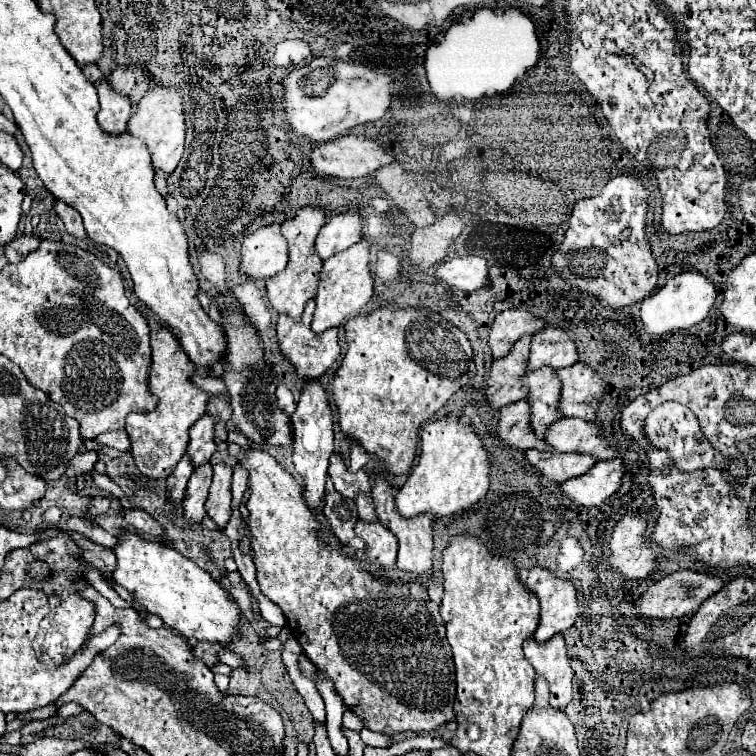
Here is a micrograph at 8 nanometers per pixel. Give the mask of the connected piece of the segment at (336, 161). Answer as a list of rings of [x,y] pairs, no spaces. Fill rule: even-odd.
[[[349,134],[349,136],[339,136],[339,138],[335,138],[335,140],[329,140],[329,142],[327,142],[327,140],[315,140],[315,144],[319,144],[319,142],[325,142],[325,144],[317,146],[317,148],[313,150],[313,156],[311,156],[311,164],[313,164],[313,170],[315,170],[317,174],[327,174],[327,176],[341,178],[341,180],[355,180],[355,178],[365,178],[365,176],[377,172],[379,168],[383,168],[385,164],[395,162],[395,156],[393,156],[393,154],[389,154],[383,146],[379,146],[375,140],[365,138],[365,136],[353,136],[353,134]]]

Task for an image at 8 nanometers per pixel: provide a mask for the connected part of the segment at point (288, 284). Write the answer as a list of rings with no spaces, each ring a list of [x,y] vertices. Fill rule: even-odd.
[[[303,206],[297,210],[293,220],[281,224],[283,236],[289,242],[289,264],[283,272],[267,280],[267,298],[279,314],[289,314],[291,318],[299,318],[299,314],[305,308],[305,302],[315,298],[317,294],[317,282],[319,282],[319,272],[323,268],[323,260],[315,252],[315,238],[323,228],[323,224],[325,224],[325,210],[319,206]]]

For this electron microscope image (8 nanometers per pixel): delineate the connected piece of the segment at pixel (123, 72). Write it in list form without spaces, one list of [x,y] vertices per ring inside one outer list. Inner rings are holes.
[[[119,66],[109,74],[109,78],[111,78],[111,86],[115,86],[115,90],[119,90],[123,94],[131,94],[131,90],[135,86],[133,70],[129,70],[127,66]]]

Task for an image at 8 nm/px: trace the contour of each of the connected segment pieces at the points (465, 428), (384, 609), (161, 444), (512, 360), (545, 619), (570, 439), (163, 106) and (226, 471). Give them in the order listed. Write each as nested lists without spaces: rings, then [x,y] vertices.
[[[453,416],[431,418],[421,432],[419,462],[413,466],[407,482],[403,484],[403,488],[395,496],[397,510],[405,518],[413,518],[413,516],[423,514],[423,512],[431,512],[433,516],[451,516],[455,512],[467,510],[469,506],[473,506],[477,500],[481,500],[487,494],[489,470],[491,470],[489,454],[487,454],[479,434],[475,432],[475,428],[471,424],[461,424],[461,418],[453,418]]]
[[[235,444],[229,446],[229,454],[249,470],[249,540],[259,588],[283,610],[293,638],[297,638],[305,656],[319,672],[335,682],[335,690],[345,706],[363,720],[365,728],[387,736],[397,732],[431,732],[455,720],[455,666],[451,646],[445,638],[439,604],[429,598],[427,588],[419,582],[391,582],[367,572],[359,560],[347,554],[345,546],[325,522],[313,514],[297,480],[271,454],[243,450]]]
[[[159,328],[151,330],[151,348],[153,348],[153,364],[149,388],[159,398],[159,406],[149,414],[129,414],[127,416],[127,434],[131,438],[131,454],[135,466],[143,476],[161,480],[171,476],[177,462],[187,452],[189,428],[199,420],[207,410],[207,392],[197,388],[191,378],[195,374],[195,364],[181,350],[181,344],[173,330]]]
[[[531,334],[521,336],[505,358],[493,360],[491,374],[487,380],[487,390],[485,390],[485,396],[493,408],[503,408],[527,396],[529,390],[521,382],[521,376],[527,372],[531,338],[533,338]]]
[[[533,566],[527,576],[531,588],[541,602],[541,620],[533,634],[537,642],[545,642],[557,632],[569,630],[577,620],[577,590],[569,580],[555,576],[543,566]]]
[[[561,418],[547,430],[545,440],[557,452],[595,454],[599,460],[617,456],[617,450],[603,438],[601,428],[581,418]]]
[[[155,86],[149,90],[137,104],[137,110],[131,114],[127,122],[129,134],[143,138],[147,142],[147,148],[153,154],[153,166],[155,170],[163,170],[171,174],[175,166],[181,160],[183,154],[183,144],[185,144],[185,108],[181,96],[167,86]]]
[[[225,464],[213,466],[213,484],[205,500],[207,516],[217,524],[225,526],[231,518],[231,468]]]

